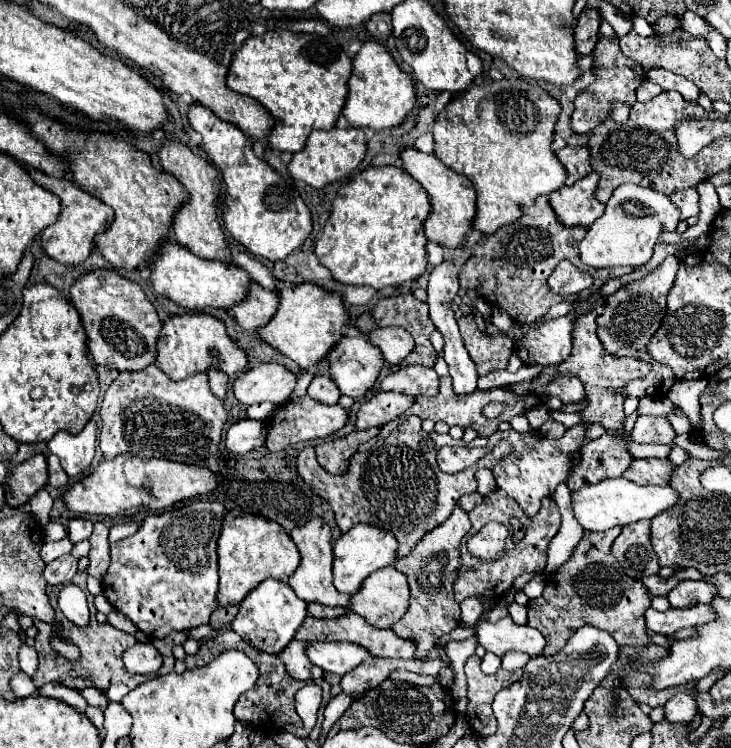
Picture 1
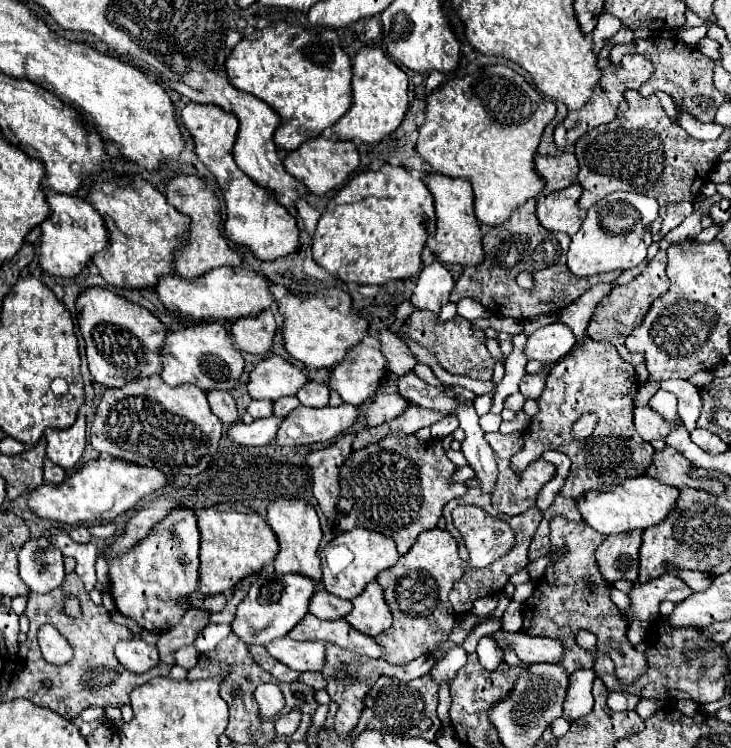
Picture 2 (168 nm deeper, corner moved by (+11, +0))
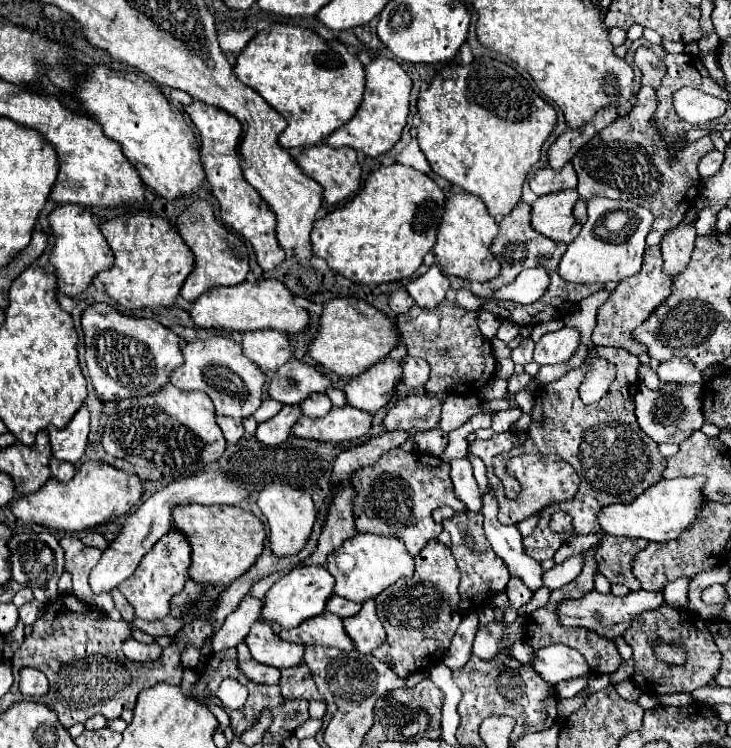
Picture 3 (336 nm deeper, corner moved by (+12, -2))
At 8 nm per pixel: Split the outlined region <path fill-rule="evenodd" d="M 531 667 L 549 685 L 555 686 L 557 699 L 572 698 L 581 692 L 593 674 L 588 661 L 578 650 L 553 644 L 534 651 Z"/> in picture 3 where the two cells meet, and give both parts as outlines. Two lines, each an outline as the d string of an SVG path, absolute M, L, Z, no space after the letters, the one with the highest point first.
M553 644L534 651L531 667L549 685L590 677L593 674L588 661L578 650L564 644Z
M583 677L555 685L557 699L572 698L573 696L576 696L585 688L585 686L587 686L588 682L588 677Z

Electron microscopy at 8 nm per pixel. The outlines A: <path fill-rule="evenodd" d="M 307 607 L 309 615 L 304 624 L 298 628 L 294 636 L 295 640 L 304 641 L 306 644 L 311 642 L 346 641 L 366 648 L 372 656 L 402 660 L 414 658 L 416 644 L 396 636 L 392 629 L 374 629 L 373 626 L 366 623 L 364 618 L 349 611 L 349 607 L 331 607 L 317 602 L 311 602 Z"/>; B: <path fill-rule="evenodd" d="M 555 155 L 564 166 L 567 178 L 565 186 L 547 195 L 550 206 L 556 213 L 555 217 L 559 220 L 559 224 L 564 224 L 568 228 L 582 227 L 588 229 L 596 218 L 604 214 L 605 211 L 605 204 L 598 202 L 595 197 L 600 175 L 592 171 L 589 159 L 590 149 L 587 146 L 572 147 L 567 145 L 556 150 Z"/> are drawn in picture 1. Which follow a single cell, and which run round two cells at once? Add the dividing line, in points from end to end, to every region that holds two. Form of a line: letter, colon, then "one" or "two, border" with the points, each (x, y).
A: two, border (349, 612), (332, 618), (319, 618), (309, 615)
B: two, border (593, 171), (590, 171), (573, 184), (565, 185)

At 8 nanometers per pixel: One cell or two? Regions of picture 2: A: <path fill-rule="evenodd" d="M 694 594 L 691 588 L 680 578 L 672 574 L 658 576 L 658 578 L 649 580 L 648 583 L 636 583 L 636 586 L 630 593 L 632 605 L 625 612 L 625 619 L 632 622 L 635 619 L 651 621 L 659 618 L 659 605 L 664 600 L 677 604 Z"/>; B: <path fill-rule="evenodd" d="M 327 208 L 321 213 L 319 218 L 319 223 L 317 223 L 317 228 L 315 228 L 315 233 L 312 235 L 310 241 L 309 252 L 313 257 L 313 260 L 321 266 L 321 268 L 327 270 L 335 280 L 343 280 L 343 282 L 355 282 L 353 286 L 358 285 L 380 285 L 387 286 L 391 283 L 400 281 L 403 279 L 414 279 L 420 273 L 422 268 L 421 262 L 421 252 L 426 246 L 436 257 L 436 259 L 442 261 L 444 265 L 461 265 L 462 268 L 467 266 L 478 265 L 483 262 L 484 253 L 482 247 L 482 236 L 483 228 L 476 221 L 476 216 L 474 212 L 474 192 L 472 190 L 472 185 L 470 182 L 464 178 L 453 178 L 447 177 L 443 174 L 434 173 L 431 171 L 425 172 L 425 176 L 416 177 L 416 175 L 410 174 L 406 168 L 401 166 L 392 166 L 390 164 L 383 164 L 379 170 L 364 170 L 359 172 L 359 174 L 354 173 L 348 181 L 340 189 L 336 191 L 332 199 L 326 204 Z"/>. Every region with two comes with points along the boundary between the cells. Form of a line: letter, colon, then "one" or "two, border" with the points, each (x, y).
A: one
B: two, border (421, 178), (432, 196), (435, 211), (435, 228), (425, 241), (426, 245)

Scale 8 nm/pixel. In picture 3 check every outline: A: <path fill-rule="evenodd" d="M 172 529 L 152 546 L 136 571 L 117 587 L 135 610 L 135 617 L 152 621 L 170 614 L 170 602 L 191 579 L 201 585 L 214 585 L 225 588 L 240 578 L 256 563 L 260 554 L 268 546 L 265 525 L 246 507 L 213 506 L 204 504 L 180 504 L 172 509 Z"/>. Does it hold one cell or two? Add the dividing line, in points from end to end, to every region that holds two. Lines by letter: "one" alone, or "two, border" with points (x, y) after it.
A: two, border (172, 529), (177, 529), (189, 543), (190, 560), (187, 567), (189, 578)

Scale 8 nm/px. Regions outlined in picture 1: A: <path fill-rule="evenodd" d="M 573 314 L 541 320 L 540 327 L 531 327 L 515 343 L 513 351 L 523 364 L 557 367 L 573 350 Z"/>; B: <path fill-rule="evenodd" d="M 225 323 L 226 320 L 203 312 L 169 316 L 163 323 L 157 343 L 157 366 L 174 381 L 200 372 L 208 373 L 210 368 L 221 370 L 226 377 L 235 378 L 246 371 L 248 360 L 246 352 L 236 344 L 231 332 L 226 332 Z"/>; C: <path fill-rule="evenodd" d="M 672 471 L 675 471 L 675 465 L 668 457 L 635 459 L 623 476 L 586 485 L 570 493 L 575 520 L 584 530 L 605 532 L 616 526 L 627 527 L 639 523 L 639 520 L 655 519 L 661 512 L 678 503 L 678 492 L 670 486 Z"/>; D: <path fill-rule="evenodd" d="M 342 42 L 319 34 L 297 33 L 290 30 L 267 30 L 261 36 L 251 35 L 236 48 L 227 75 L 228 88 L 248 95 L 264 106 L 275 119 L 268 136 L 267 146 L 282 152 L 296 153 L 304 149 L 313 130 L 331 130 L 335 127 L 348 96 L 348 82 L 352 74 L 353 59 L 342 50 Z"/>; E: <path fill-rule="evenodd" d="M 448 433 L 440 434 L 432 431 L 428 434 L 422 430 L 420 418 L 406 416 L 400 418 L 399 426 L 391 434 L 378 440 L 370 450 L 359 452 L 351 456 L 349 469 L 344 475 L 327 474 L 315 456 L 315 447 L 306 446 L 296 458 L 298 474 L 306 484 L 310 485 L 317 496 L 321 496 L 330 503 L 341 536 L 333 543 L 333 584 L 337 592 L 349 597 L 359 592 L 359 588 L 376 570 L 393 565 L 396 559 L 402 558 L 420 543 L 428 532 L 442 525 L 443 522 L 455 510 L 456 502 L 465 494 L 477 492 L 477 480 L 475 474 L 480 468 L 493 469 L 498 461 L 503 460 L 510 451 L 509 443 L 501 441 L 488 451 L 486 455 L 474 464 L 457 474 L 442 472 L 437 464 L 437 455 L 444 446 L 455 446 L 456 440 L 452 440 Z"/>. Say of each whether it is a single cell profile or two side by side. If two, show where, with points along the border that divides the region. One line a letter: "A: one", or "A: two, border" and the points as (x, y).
A: one
B: one
C: two, border (622, 476), (641, 485), (648, 483), (669, 485)
D: one
E: two, border (341, 533), (355, 523), (367, 523), (385, 529), (397, 542), (398, 556)

